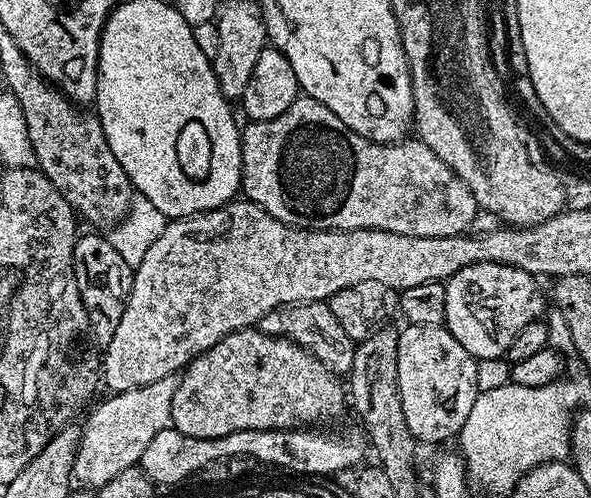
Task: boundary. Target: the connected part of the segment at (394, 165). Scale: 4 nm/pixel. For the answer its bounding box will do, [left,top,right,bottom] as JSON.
[240,96,480,236]

